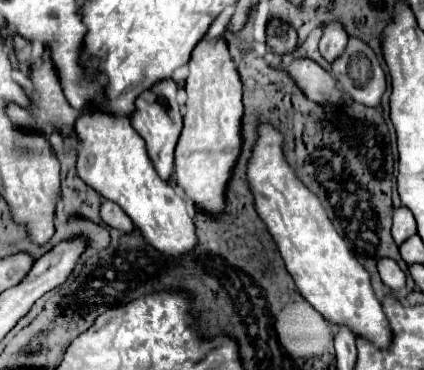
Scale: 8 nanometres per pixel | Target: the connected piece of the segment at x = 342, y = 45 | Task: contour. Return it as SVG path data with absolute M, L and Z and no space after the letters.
M338 22L324 28L324 36L320 40L320 54L326 58L326 62L332 64L334 58L338 58L342 50L346 50L346 38L348 34L342 30Z

